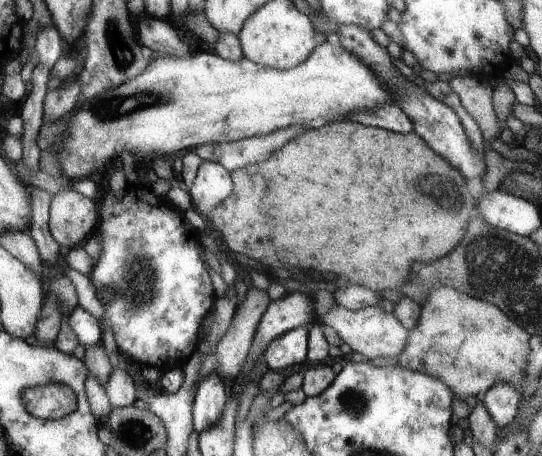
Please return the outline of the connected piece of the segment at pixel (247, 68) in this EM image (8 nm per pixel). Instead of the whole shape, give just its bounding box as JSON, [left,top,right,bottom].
[37,39,401,181]

